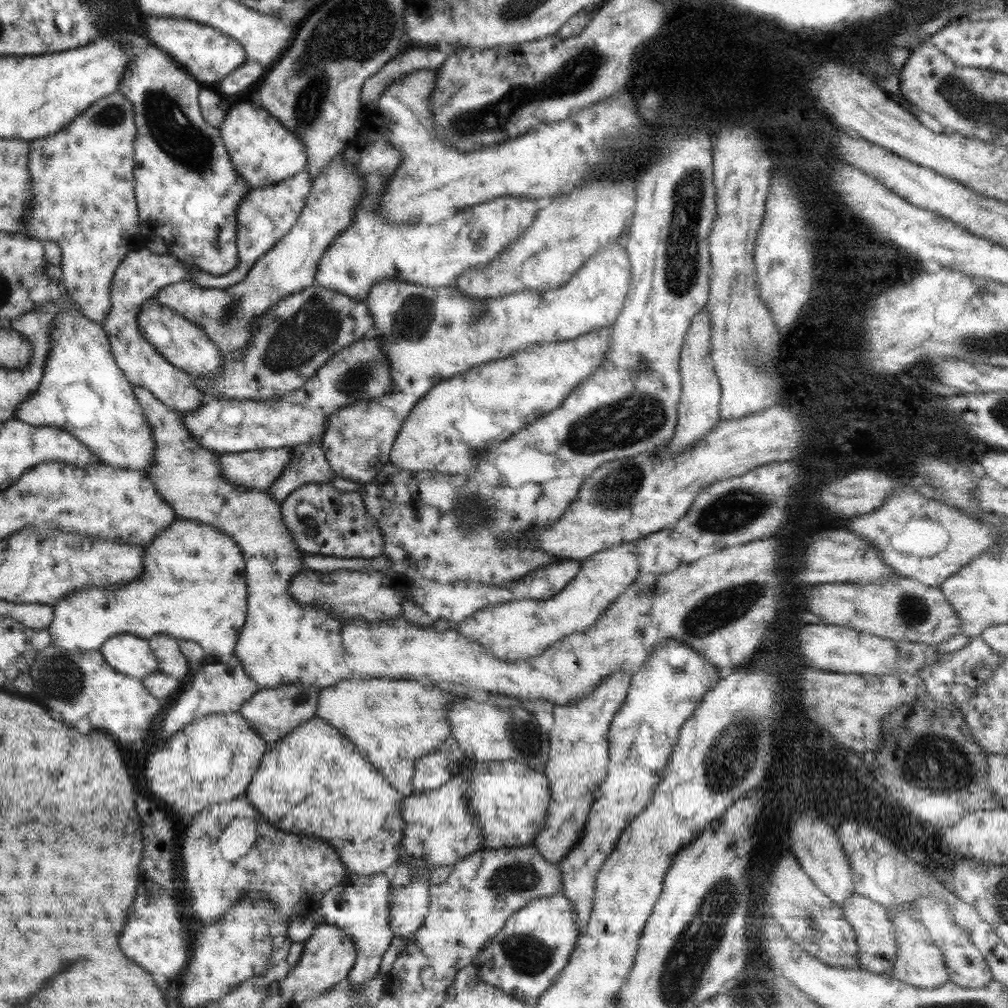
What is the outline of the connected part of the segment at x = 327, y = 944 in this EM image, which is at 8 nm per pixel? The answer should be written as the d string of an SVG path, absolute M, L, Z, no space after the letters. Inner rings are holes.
M325 923L318 924L311 936L303 943L299 960L291 966L283 979L273 983L272 991L277 993L281 1001L287 1005L298 1005L305 999L313 998L316 994L329 990L340 980L346 979L350 968L356 961L356 950L349 935L339 927L328 927Z

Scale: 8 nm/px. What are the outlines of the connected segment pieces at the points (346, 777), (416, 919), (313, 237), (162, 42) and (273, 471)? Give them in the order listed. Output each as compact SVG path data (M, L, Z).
M315 715L275 742L267 744L258 769L243 793L253 810L279 830L325 840L335 851L347 874L388 874L402 854L400 842L404 824L399 812L402 794L357 752L347 738Z
M414 874L407 886L394 888L389 895L390 931L401 939L413 938L428 911L429 879Z
M339 153L331 158L328 165L325 165L316 177L312 178L308 196L295 219L294 225L253 263L253 266L251 266L241 282L223 289L202 287L191 281L174 282L156 290L154 300L161 306L174 310L185 320L197 325L205 333L207 340L211 340L213 346L222 352L224 358L229 358L230 352L234 350L241 352L251 340L250 330L255 319L258 319L282 296L296 293L315 284L314 276L319 258L328 248L329 243L340 232L344 232L346 228L349 228L350 222L353 220L356 204L360 200L361 193L363 193L361 181L362 178L358 177L358 174L344 161L343 154Z
M149 16L143 20L143 28L148 41L151 40L153 46L161 50L200 86L209 87L219 83L219 80L247 61L243 48L235 40L200 22L172 16Z
M290 447L223 453L218 461L221 476L233 486L266 491L290 464Z

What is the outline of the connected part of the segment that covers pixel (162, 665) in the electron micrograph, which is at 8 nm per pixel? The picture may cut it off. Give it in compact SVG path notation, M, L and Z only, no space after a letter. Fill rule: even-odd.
M158 634L146 639L155 655L157 672L166 674L180 682L187 672L189 663L178 649L177 639L166 634Z

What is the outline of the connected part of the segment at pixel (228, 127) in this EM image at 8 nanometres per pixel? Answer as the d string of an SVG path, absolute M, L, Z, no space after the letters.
M243 101L231 108L217 129L232 167L241 175L248 189L271 186L306 168L302 140L253 101Z

